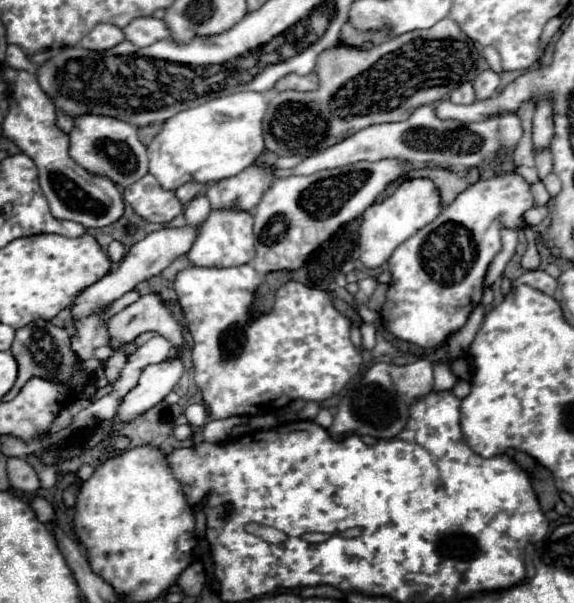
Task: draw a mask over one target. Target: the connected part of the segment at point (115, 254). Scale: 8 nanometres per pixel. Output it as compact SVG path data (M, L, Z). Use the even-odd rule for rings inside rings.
M112 241L110 247L108 247L108 257L110 257L110 261L112 261L112 263L120 263L120 261L124 259L124 255L126 255L126 247L124 247L124 243L120 243L120 241Z

